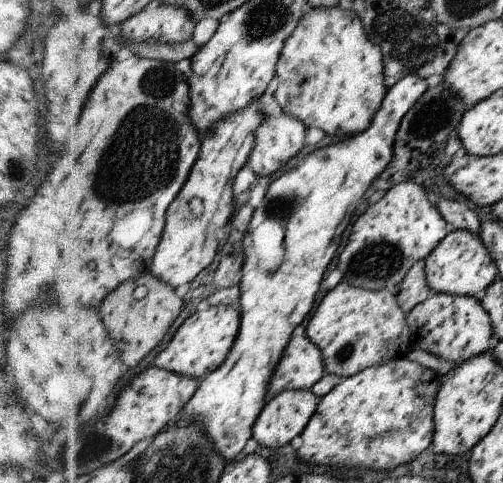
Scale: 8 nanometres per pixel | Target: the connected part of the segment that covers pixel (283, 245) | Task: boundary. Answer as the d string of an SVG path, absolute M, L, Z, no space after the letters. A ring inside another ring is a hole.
M407 74L391 87L369 131L343 143L319 148L299 167L288 169L268 189L244 243L247 259L241 285L242 333L227 361L205 378L195 399L180 415L183 423L207 423L205 431L218 445L216 455L225 453L227 459L235 459L245 451L247 441L253 439L255 424L270 401L268 391L274 371L297 327L315 309L325 269L337 255L353 209L371 181L391 161L393 139L403 117L427 90L425 78Z

